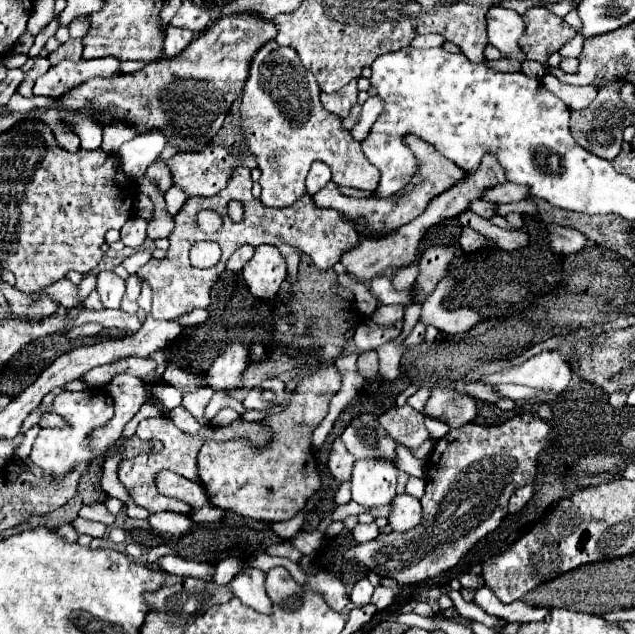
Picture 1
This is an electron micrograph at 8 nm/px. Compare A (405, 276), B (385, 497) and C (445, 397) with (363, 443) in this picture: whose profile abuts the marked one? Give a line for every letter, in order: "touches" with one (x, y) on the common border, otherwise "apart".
A: apart
B: touches (375, 458)
C: apart

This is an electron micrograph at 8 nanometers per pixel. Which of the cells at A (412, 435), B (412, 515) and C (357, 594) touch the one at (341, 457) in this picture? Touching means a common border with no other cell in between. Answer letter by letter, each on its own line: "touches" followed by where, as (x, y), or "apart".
A: apart
B: apart
C: apart

